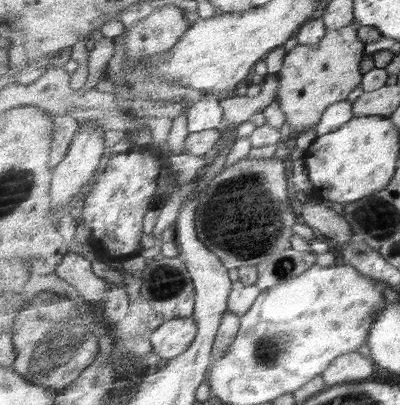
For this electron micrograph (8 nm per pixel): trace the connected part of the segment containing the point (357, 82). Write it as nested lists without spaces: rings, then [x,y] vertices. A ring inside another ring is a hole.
[[[356,21],[344,29],[328,32],[319,45],[302,45],[299,43],[296,49],[287,53],[283,67],[278,73],[281,77],[278,101],[287,114],[287,122],[292,128],[299,131],[315,129],[319,126],[329,107],[334,106],[335,103],[349,100],[351,95],[357,93],[357,87],[364,87],[365,75],[362,67],[366,56],[364,51],[366,51],[367,43],[360,39],[359,29],[361,26],[361,23]]]

